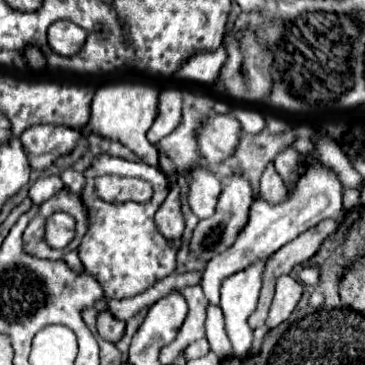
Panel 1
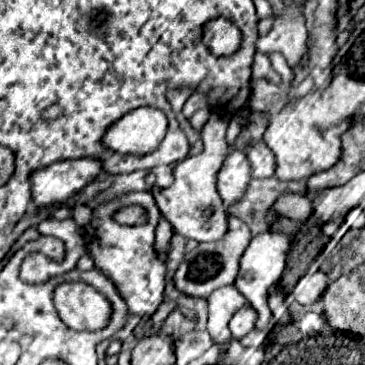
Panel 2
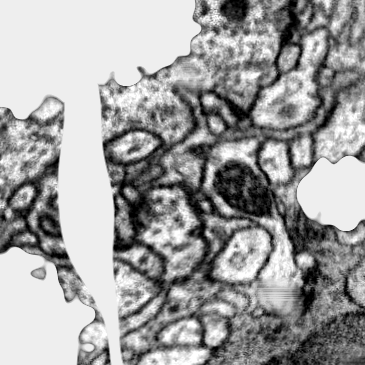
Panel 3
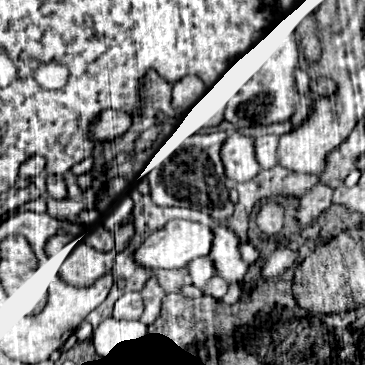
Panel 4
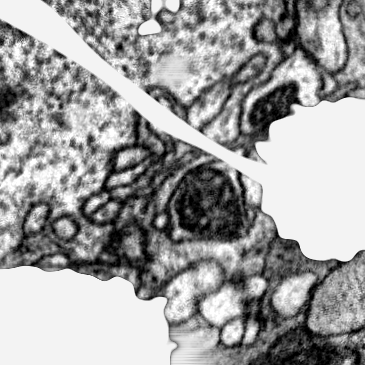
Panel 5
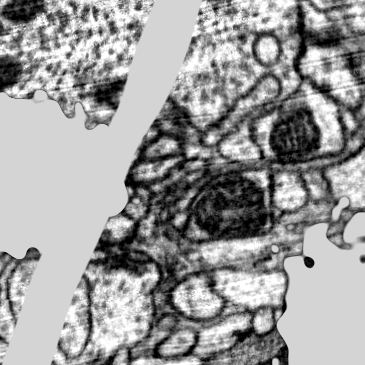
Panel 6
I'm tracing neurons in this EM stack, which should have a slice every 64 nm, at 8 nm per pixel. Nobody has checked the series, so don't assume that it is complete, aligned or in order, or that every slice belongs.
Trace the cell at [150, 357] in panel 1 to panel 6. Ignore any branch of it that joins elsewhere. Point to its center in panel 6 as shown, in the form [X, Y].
[182, 343]

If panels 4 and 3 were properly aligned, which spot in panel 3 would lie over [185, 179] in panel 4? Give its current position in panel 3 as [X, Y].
[238, 191]

